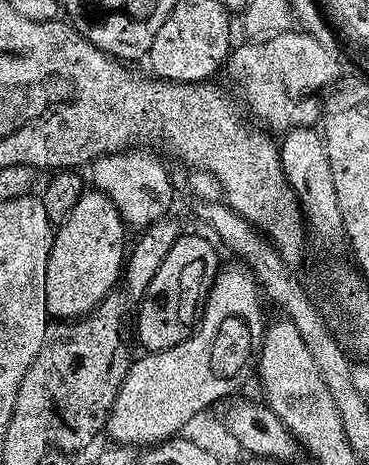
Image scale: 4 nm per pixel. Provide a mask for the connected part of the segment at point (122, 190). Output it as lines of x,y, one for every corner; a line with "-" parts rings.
128,150
101,156
90,165
91,180
89,176
89,184
94,191
104,192
111,199
113,206
128,229
146,230
151,225
158,223
159,220
164,219
170,213
167,211
170,210
171,203
177,200
175,189
170,182
168,165
165,166
162,162
164,163
158,155
149,150

